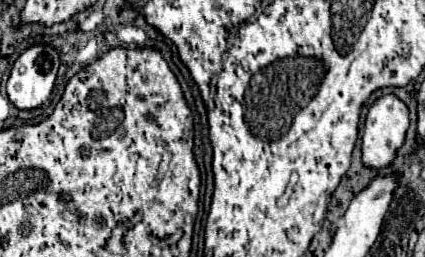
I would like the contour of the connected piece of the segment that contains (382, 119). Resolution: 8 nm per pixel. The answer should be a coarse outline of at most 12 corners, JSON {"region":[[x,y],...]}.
{"region":[[395,94],[367,114],[363,166],[385,170],[405,142],[409,110]]}

